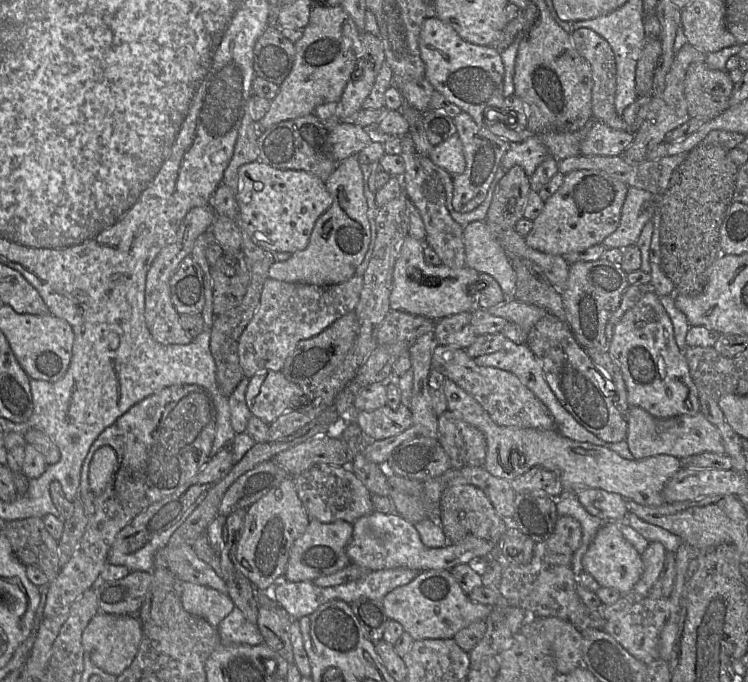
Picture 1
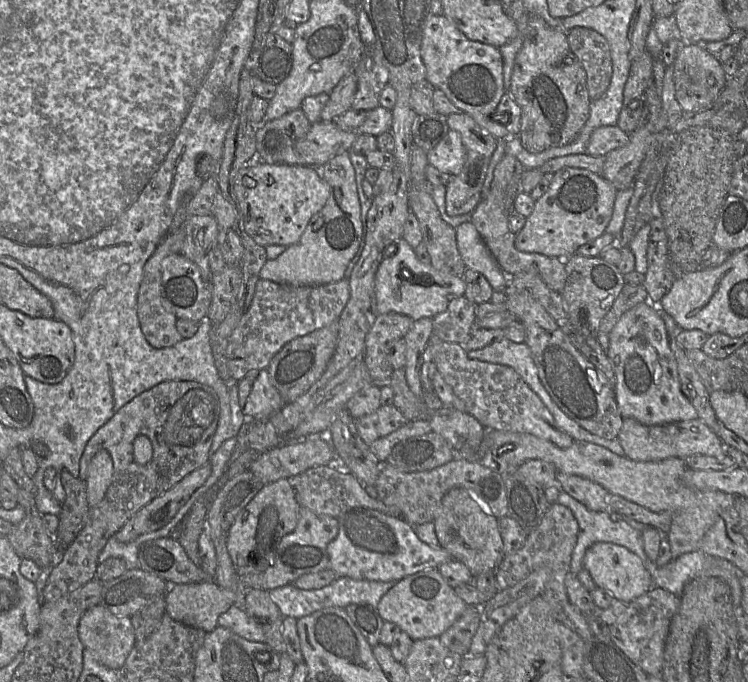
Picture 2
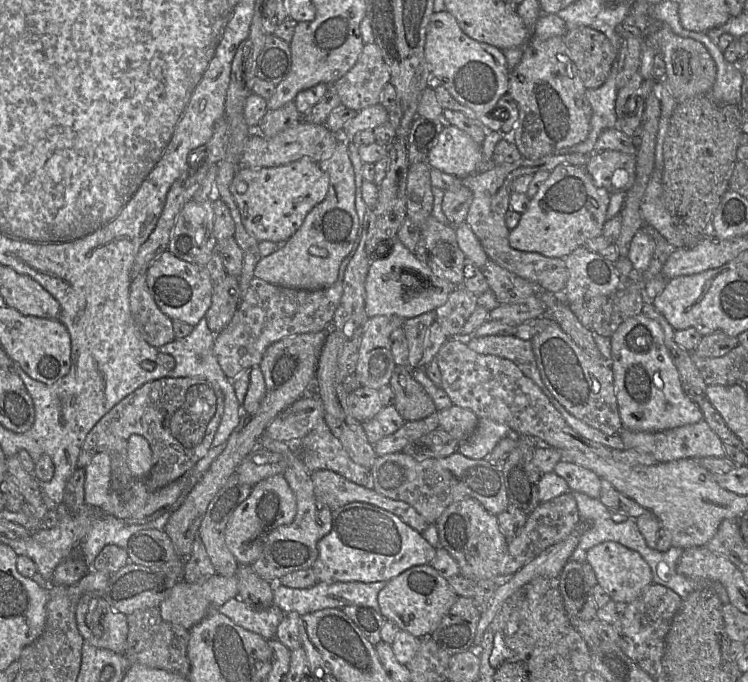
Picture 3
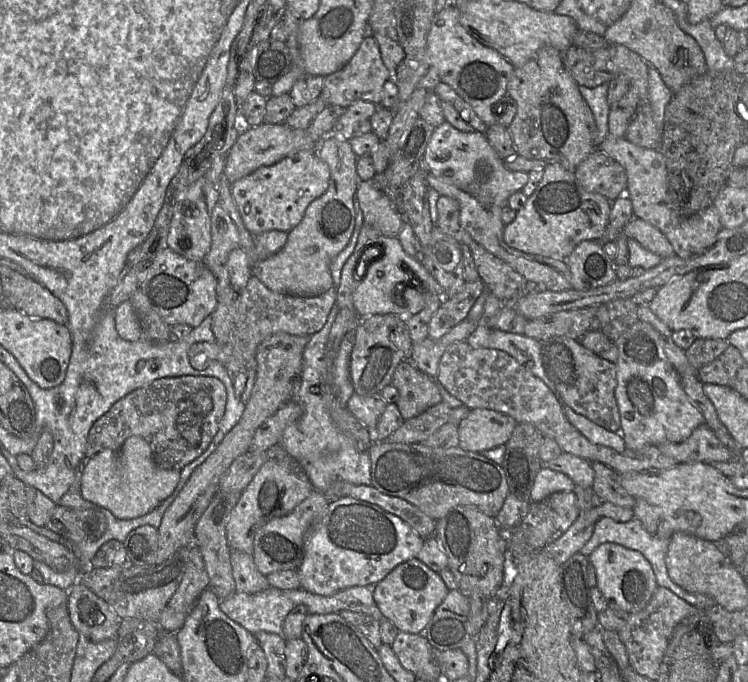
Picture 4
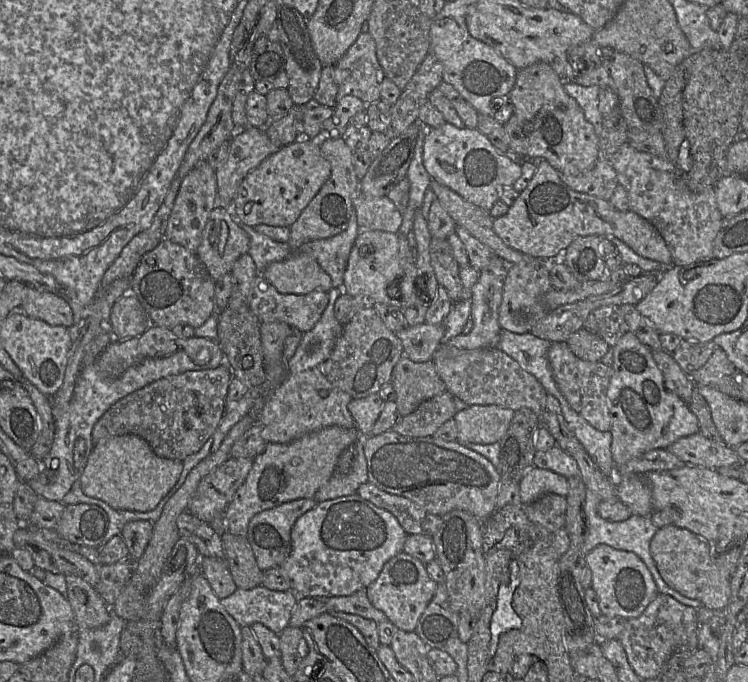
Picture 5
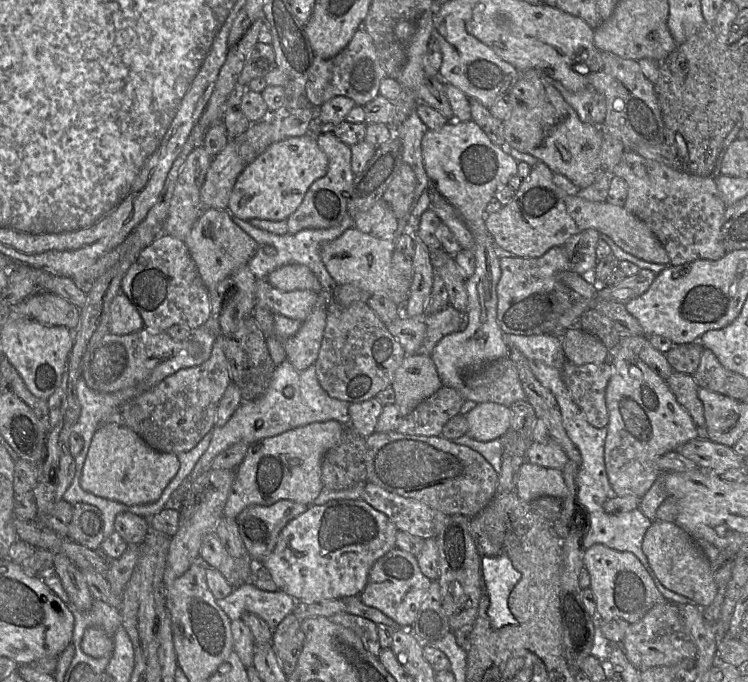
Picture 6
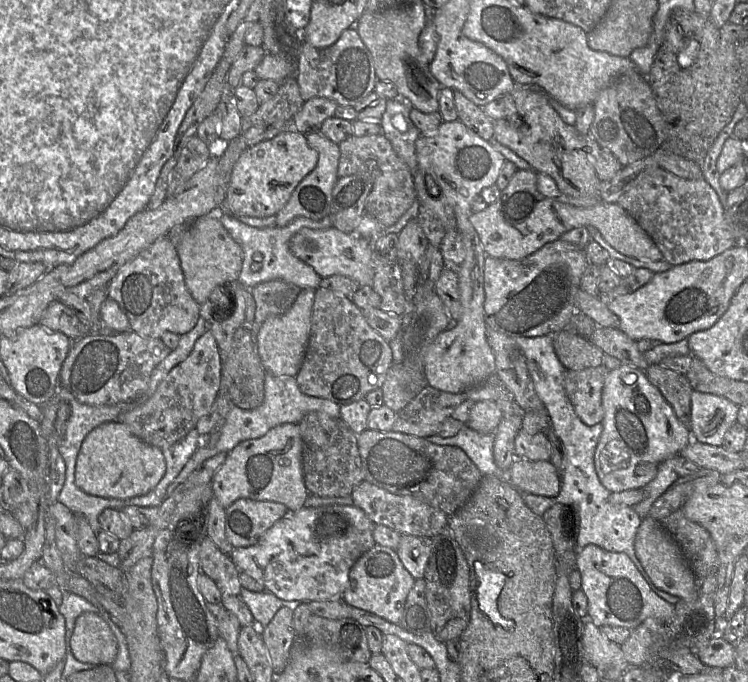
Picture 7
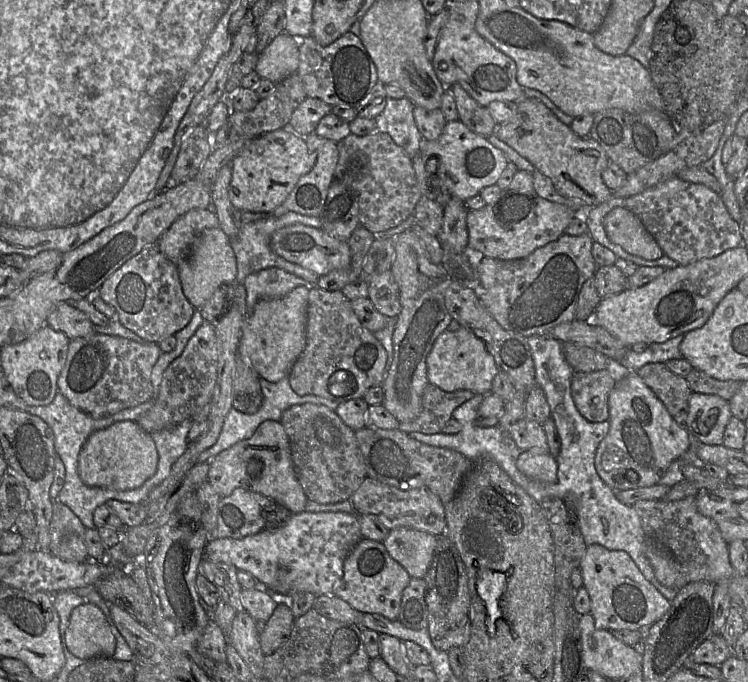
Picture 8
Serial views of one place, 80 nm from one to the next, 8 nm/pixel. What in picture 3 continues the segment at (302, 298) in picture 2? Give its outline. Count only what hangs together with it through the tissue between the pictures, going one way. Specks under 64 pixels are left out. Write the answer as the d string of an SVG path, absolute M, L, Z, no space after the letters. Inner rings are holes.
M254 277L247 292L242 297L232 321L215 337L214 353L225 375L234 380L246 369L258 367L266 349L286 337L325 330L333 322L342 294L342 283L335 283L320 290L302 290L273 285Z

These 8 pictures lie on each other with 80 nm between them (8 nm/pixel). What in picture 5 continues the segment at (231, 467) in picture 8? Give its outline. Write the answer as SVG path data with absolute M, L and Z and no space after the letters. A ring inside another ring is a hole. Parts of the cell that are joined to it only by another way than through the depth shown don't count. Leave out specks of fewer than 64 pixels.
M330 426L287 444L267 443L265 450L253 458L247 478L224 512L227 531L246 537L249 522L256 514L292 500L314 498L315 493L334 474L342 452L359 440L359 437L357 429Z

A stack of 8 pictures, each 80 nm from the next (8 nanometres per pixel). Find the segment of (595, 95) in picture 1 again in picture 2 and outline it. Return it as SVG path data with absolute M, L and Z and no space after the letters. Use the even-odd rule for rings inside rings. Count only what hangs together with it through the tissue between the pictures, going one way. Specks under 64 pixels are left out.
M574 27L567 32L571 51L586 72L590 100L600 98L608 89L612 76L611 51L607 40L587 27Z

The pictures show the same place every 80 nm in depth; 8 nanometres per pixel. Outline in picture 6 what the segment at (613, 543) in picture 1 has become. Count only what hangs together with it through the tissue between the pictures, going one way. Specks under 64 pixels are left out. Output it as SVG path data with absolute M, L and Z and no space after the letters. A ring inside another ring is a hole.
M594 544L583 554L583 567L590 576L598 617L591 617L596 628L599 620L607 622L623 619L629 624L638 622L656 604L668 601L659 592L651 576L640 560L631 552L611 549L603 544Z

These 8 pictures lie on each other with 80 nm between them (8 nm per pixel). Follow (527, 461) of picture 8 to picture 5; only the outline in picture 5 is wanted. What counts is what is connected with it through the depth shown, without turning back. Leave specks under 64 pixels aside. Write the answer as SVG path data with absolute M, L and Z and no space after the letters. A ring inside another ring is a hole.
M534 465L525 472L519 482L523 505L534 502L544 494L566 496L568 491L568 480L564 476Z

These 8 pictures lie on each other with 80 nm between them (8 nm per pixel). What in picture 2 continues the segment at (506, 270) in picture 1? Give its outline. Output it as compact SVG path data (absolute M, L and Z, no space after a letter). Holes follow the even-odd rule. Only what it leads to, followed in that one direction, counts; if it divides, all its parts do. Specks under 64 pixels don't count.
M464 222L455 229L457 247L465 270L472 269L481 273L494 290L504 292L509 277L496 263L474 224Z

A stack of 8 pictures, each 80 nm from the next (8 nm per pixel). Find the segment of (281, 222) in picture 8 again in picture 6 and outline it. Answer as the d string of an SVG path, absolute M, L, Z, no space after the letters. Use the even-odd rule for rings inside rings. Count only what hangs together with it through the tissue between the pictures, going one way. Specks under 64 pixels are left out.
M232 214L231 217L233 222L257 244L256 252L248 263L248 267L256 279L266 280L272 271L285 265L302 264L307 266L317 277L322 286L322 292L330 292L335 287L336 282L321 260L320 248L324 243L338 238L345 230L354 227L353 218L346 215L339 225L328 229L303 229L295 234L277 235L256 228L248 221L239 219Z

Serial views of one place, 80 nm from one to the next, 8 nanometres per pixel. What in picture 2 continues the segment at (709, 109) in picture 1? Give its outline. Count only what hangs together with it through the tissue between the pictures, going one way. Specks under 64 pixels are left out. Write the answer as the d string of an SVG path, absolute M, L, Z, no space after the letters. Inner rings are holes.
M682 43L676 53L673 68L675 97L685 113L696 113L711 107L727 84L722 64L702 44Z

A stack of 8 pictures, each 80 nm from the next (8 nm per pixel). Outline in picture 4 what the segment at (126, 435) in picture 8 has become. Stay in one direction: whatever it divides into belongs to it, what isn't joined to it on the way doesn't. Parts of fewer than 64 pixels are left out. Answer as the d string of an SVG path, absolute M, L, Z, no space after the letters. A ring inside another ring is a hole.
M141 436L127 438L117 452L105 449L87 459L81 481L81 495L90 502L110 510L118 519L132 519L156 509L174 491L180 479L180 470L160 468L154 461L150 444Z

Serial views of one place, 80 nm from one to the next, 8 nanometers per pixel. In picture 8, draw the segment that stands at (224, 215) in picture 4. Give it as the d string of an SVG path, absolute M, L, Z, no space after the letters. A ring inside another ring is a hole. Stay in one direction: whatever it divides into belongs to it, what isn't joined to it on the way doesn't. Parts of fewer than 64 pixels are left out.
M220 227L205 230L194 242L189 255L177 263L182 291L189 302L200 309L223 284L233 284L237 263L231 240Z

